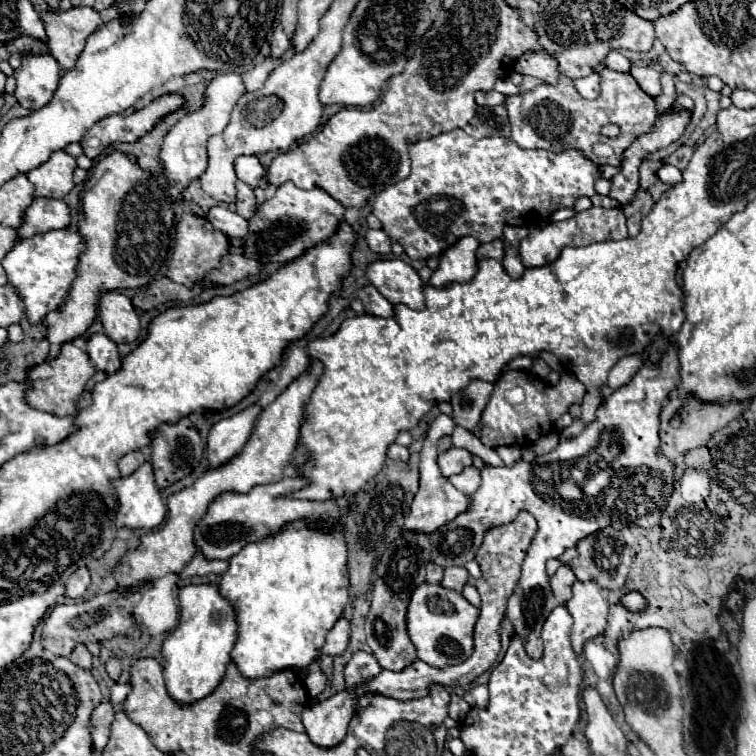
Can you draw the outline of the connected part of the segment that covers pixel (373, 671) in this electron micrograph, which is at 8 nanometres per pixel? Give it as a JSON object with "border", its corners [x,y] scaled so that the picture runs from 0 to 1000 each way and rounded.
{"border":[[[472,861],[472,864],[467,864],[467,869],[456,885],[456,907],[467,910],[480,905],[492,898],[493,893],[499,893],[501,888],[504,888],[504,882],[499,880],[499,874],[491,864]]]}

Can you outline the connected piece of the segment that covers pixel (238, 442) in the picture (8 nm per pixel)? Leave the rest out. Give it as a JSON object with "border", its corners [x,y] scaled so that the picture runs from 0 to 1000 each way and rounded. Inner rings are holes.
{"border":[[[337,533],[321,544],[316,544],[308,552],[300,552],[282,562],[274,578],[274,607],[279,618],[290,618],[300,612],[306,604],[311,604],[321,589],[327,586],[340,549],[345,546],[345,536]]]}

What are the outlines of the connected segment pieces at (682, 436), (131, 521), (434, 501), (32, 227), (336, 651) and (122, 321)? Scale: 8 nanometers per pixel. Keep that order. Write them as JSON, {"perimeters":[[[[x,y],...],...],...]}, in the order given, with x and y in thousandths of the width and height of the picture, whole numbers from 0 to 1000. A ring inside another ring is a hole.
{"perimeters":[[[[917,525],[906,528],[906,530],[898,530],[898,528],[882,530],[877,544],[874,544],[874,562],[872,562],[874,565],[872,567],[874,589],[872,589],[872,599],[877,604],[882,604],[885,610],[901,607],[909,597],[933,589],[946,570],[956,567],[956,562],[962,562],[967,554],[972,554],[983,541],[985,541],[985,533],[946,536],[946,533],[925,533]]],[[[192,610],[173,631],[157,631],[149,636],[157,660],[155,697],[205,700],[216,692],[221,671],[216,668],[213,649],[202,634],[200,610]]],[[[581,549],[573,562],[567,565],[567,573],[560,583],[560,597],[557,597],[557,612],[554,612],[554,623],[557,623],[557,644],[546,660],[544,676],[533,692],[533,702],[549,702],[549,705],[573,705],[575,700],[581,700],[583,694],[589,694],[591,689],[602,687],[607,679],[612,679],[620,668],[618,655],[612,655],[610,649],[604,649],[591,631],[583,628],[581,615],[578,615],[578,583],[591,575],[599,573],[602,560],[597,552],[591,549]]],[[[49,261],[33,282],[33,292],[25,300],[25,316],[38,316],[49,308],[70,303],[86,303],[94,295],[94,276],[83,263]]],[[[451,816],[443,824],[443,829],[435,835],[430,856],[427,856],[427,864],[438,866],[438,869],[454,866],[456,858],[459,858],[459,851],[462,851],[462,840],[464,840],[464,824],[456,816]]],[[[157,385],[136,388],[131,401],[131,419],[136,425],[139,440],[152,454],[176,454],[184,446],[184,414],[179,411],[173,396]]]]}

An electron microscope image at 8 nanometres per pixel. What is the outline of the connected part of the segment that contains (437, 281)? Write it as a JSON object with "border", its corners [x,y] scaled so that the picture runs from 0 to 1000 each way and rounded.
{"border":[[[626,313],[607,316],[599,327],[594,327],[583,337],[583,343],[581,343],[583,351],[567,369],[567,377],[583,382],[597,374],[623,372],[628,366],[628,356],[631,356],[631,340],[628,340],[631,327],[634,327],[634,319]]]}

